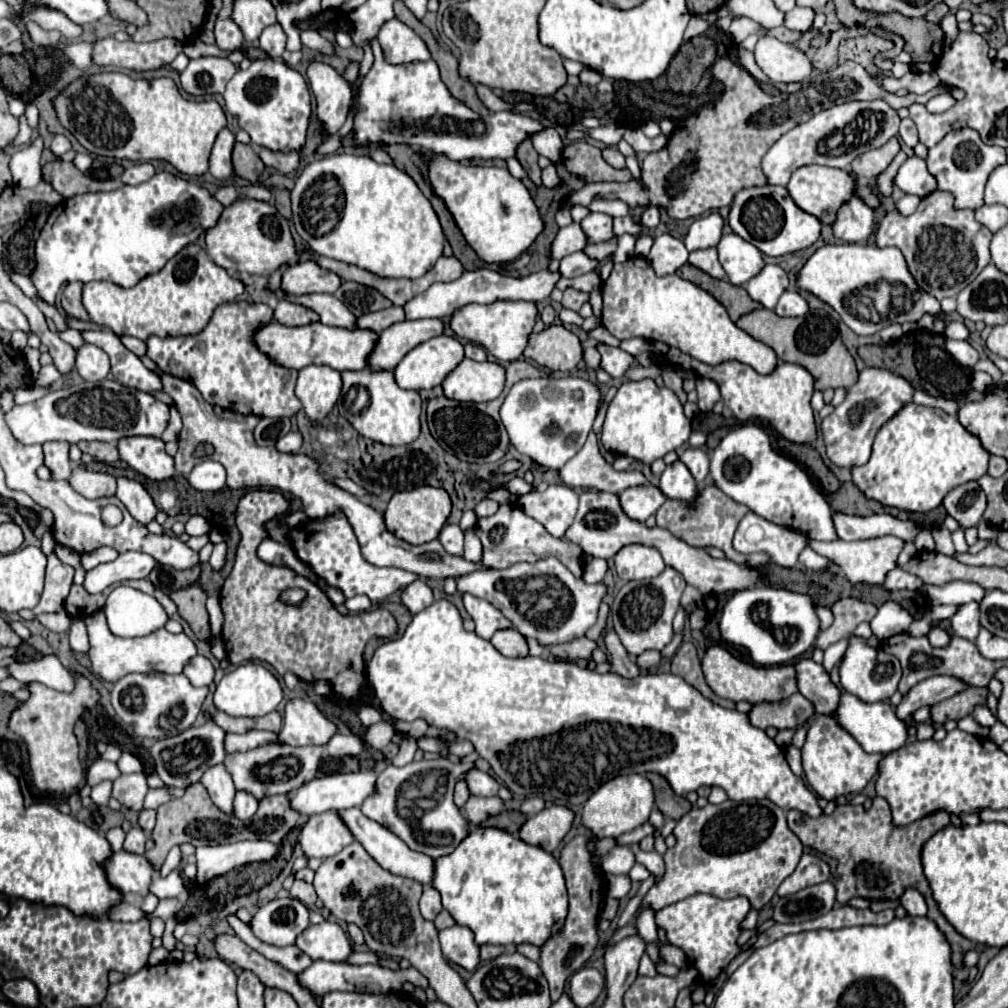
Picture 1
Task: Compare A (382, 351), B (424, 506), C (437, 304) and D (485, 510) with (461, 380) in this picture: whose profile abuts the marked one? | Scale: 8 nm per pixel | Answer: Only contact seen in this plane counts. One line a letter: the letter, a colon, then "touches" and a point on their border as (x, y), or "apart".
A: apart
B: apart
C: apart
D: apart

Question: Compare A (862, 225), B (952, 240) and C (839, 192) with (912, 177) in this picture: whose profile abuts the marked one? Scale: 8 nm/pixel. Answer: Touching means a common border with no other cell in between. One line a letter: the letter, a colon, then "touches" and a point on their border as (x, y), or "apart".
A: apart
B: touches (929, 194)
C: apart

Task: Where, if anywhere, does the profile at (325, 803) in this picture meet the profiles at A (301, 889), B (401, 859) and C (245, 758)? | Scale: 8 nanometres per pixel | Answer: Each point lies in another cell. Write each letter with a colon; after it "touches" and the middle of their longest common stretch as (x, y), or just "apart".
A: apart
B: touches (348, 808)
C: touches (303, 784)

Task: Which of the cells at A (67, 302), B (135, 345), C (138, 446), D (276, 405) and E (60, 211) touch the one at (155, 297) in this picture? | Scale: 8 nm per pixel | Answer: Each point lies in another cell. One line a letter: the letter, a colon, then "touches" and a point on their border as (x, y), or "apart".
A: touches (84, 305)
B: touches (132, 336)
C: apart
D: touches (195, 332)
E: touches (145, 276)

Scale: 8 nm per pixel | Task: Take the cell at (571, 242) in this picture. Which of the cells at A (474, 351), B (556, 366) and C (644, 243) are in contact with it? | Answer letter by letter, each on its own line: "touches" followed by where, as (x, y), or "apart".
A: apart
B: apart
C: apart

